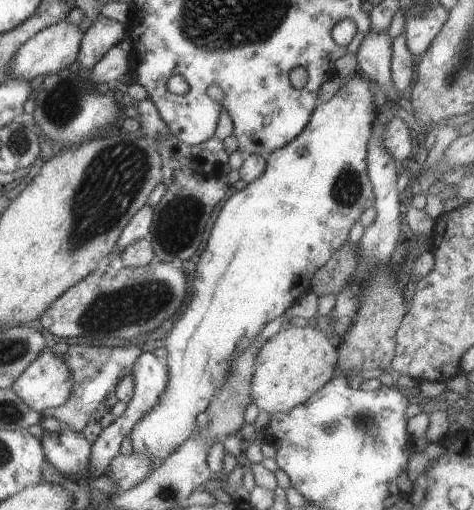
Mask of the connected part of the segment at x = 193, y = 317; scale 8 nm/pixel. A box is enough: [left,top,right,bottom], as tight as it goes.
[129,72,378,467]

